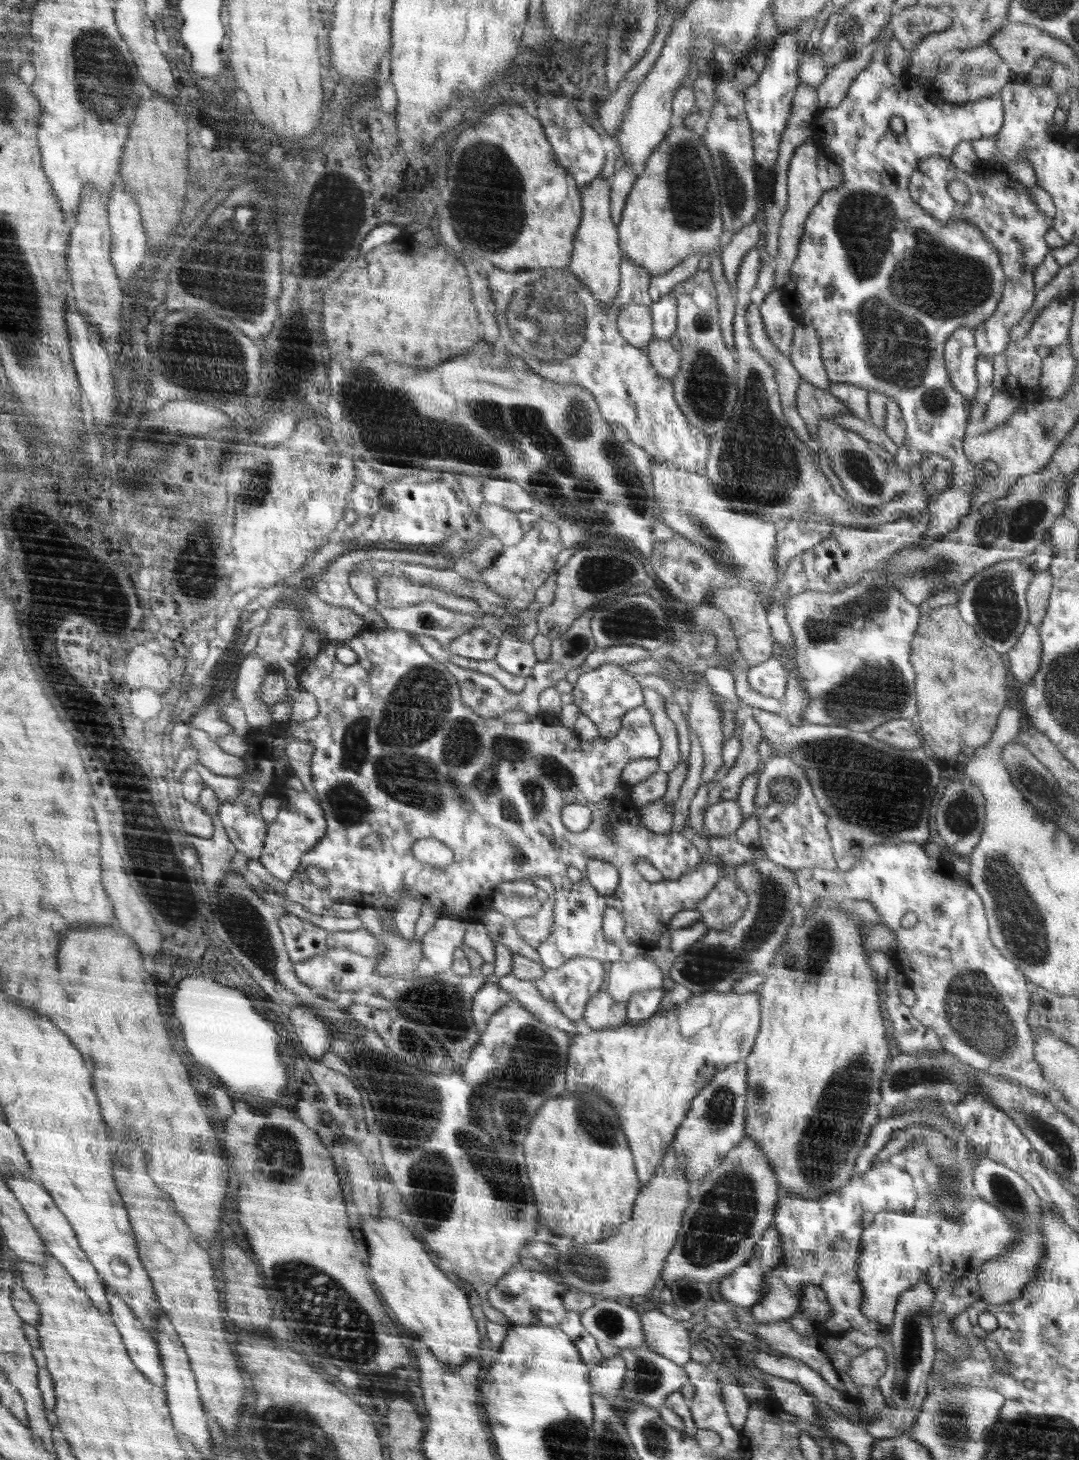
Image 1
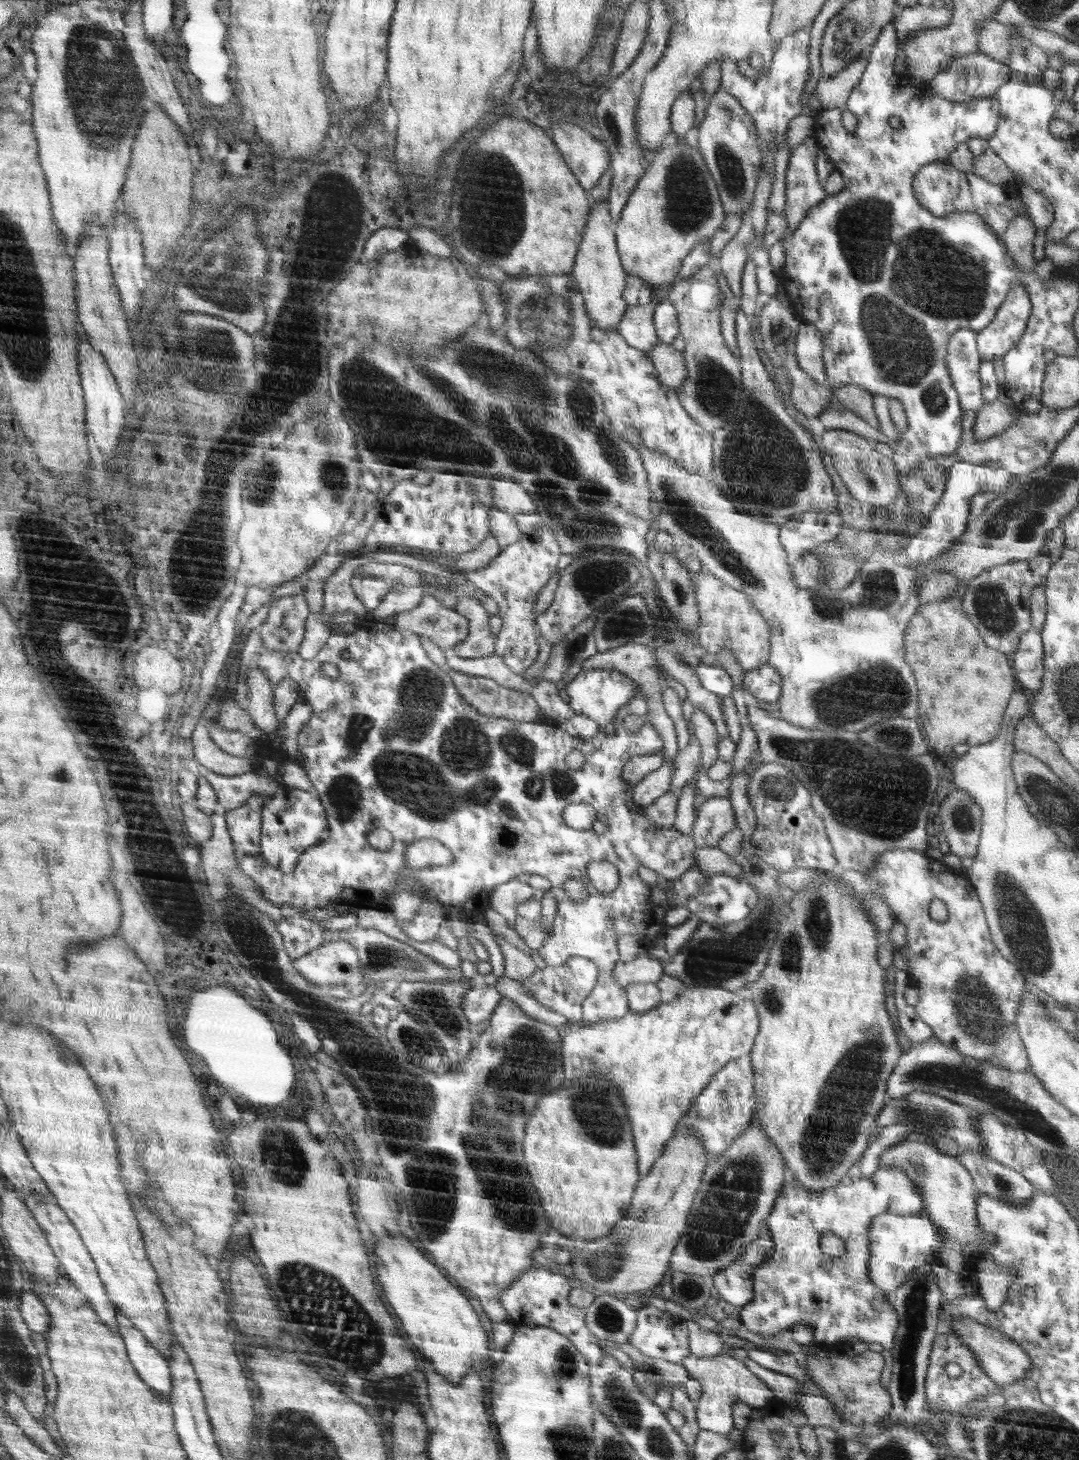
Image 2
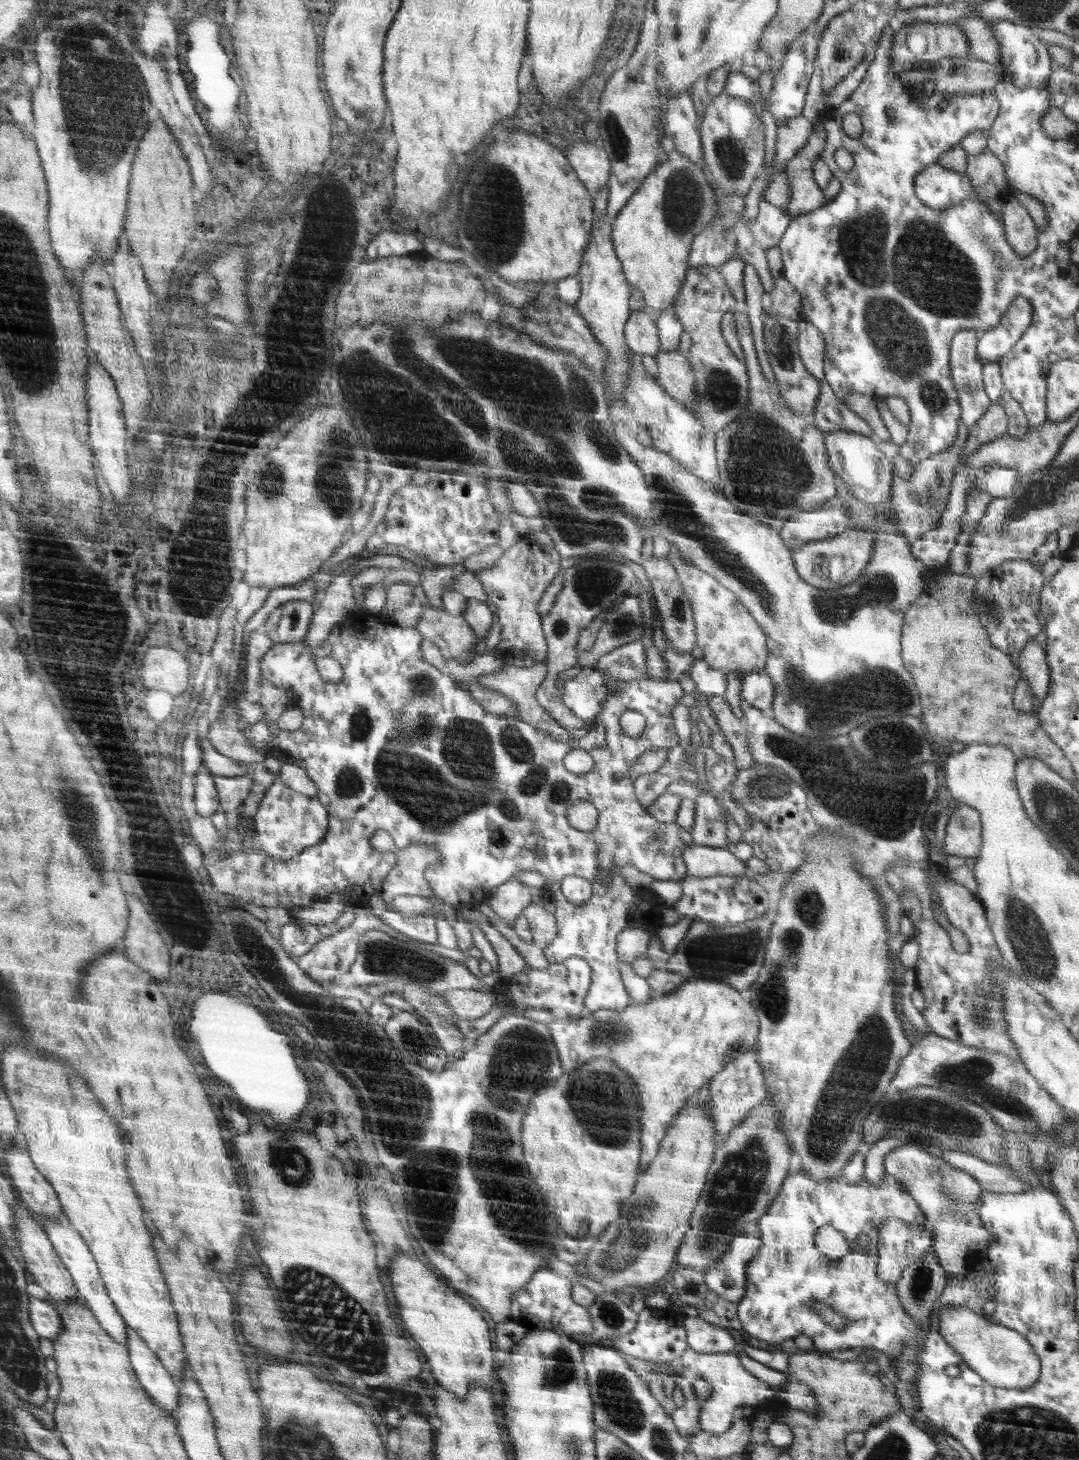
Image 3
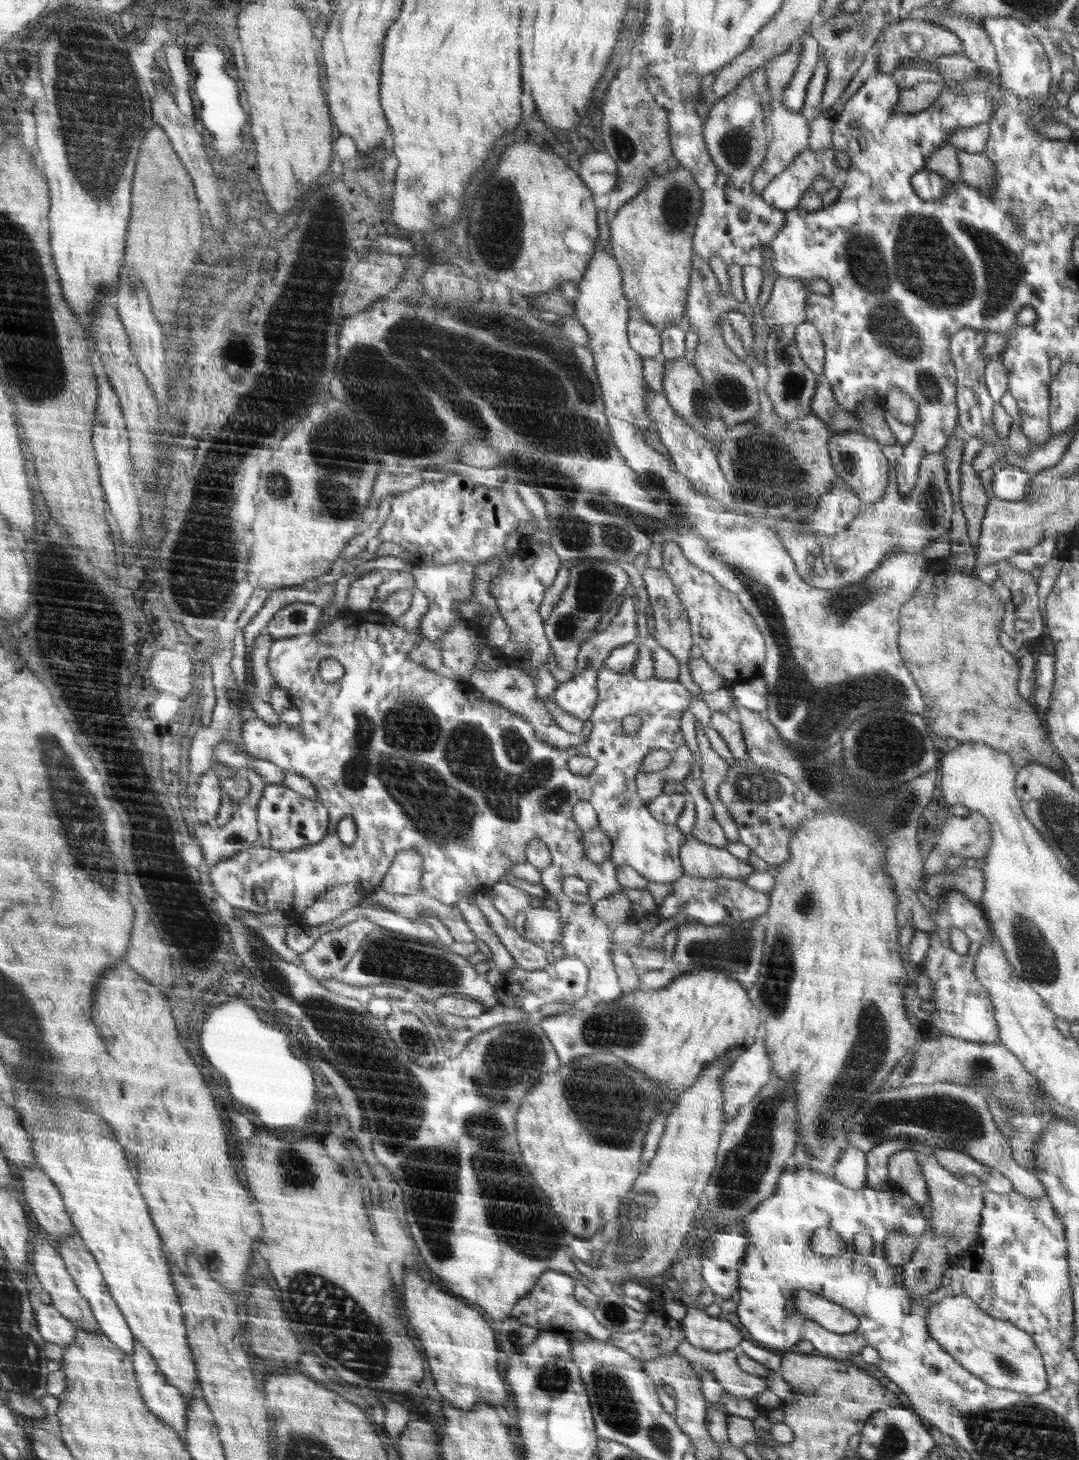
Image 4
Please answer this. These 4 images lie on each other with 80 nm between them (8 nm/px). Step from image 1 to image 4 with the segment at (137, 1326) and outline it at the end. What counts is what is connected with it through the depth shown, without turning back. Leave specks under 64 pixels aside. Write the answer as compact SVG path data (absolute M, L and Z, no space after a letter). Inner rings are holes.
M136 1342L130 1357L140 1394L150 1412L184 1436L187 1404L181 1390L168 1382L150 1351L141 1342Z

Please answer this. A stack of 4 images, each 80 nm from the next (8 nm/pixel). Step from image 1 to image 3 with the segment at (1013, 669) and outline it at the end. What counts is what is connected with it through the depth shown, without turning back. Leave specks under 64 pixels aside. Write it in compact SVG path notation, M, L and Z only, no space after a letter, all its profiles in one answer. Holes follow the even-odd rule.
M1036 638L1030 639L1022 650L1015 655L1021 679L1024 679L1038 698L1043 699L1050 688L1050 669L1047 656L1042 646L1036 643Z

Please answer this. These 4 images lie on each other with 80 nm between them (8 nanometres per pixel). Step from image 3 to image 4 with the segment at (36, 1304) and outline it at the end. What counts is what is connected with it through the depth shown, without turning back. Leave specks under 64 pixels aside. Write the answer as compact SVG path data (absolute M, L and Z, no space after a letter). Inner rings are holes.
M51 1303L38 1304L34 1316L38 1322L38 1330L45 1341L63 1346L63 1348L75 1341L76 1326L71 1320L60 1314Z

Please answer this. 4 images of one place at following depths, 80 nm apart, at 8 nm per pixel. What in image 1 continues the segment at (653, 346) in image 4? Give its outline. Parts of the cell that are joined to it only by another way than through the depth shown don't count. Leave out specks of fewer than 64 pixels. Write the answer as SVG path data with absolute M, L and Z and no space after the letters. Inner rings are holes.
M624 305L617 318L617 329L632 346L646 346L656 338L653 331L652 307L644 305Z

